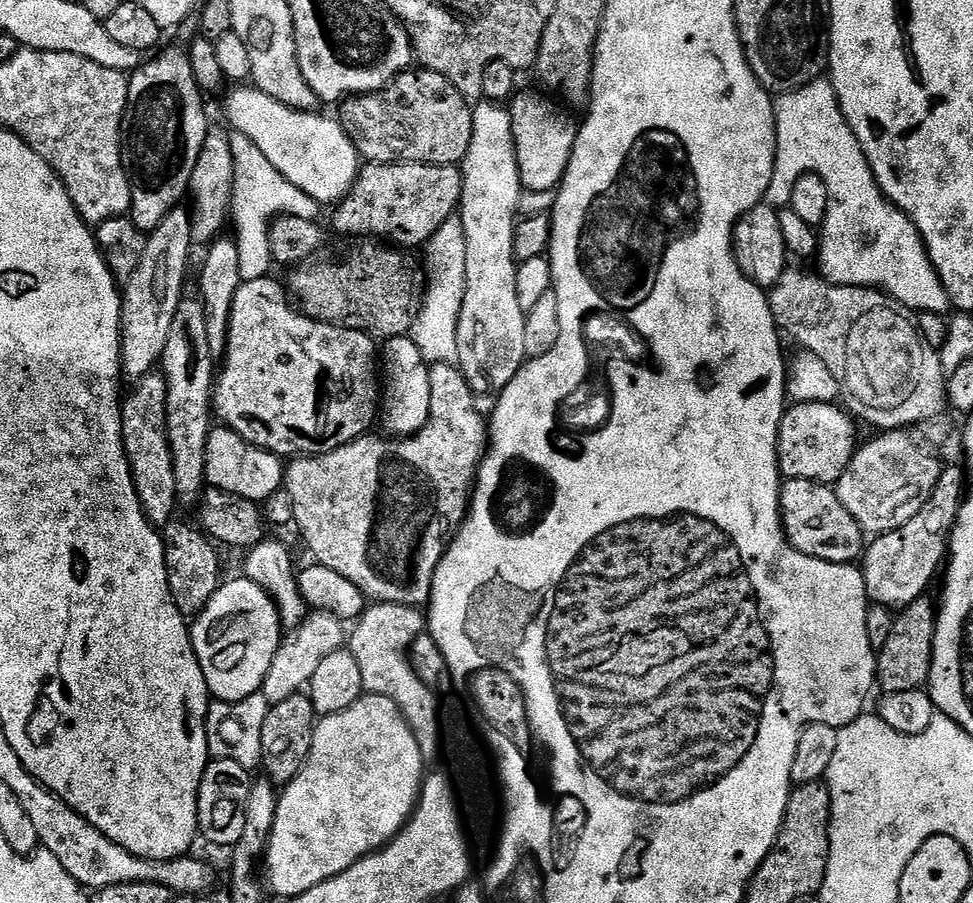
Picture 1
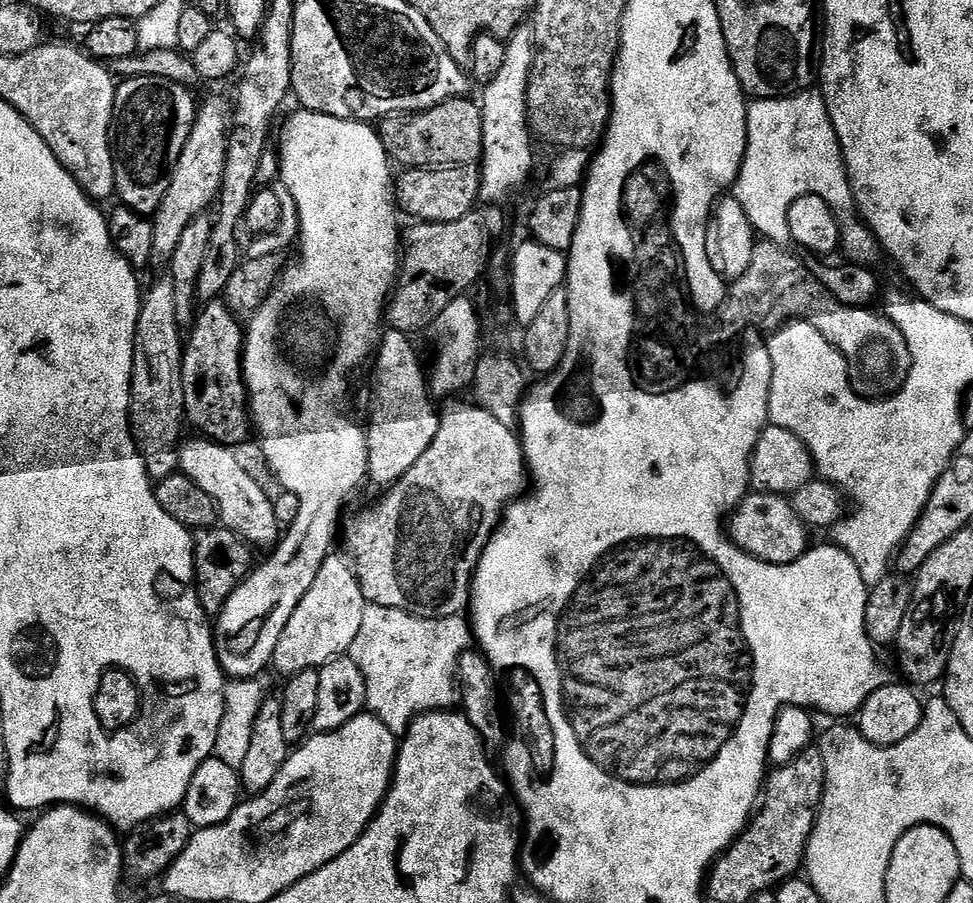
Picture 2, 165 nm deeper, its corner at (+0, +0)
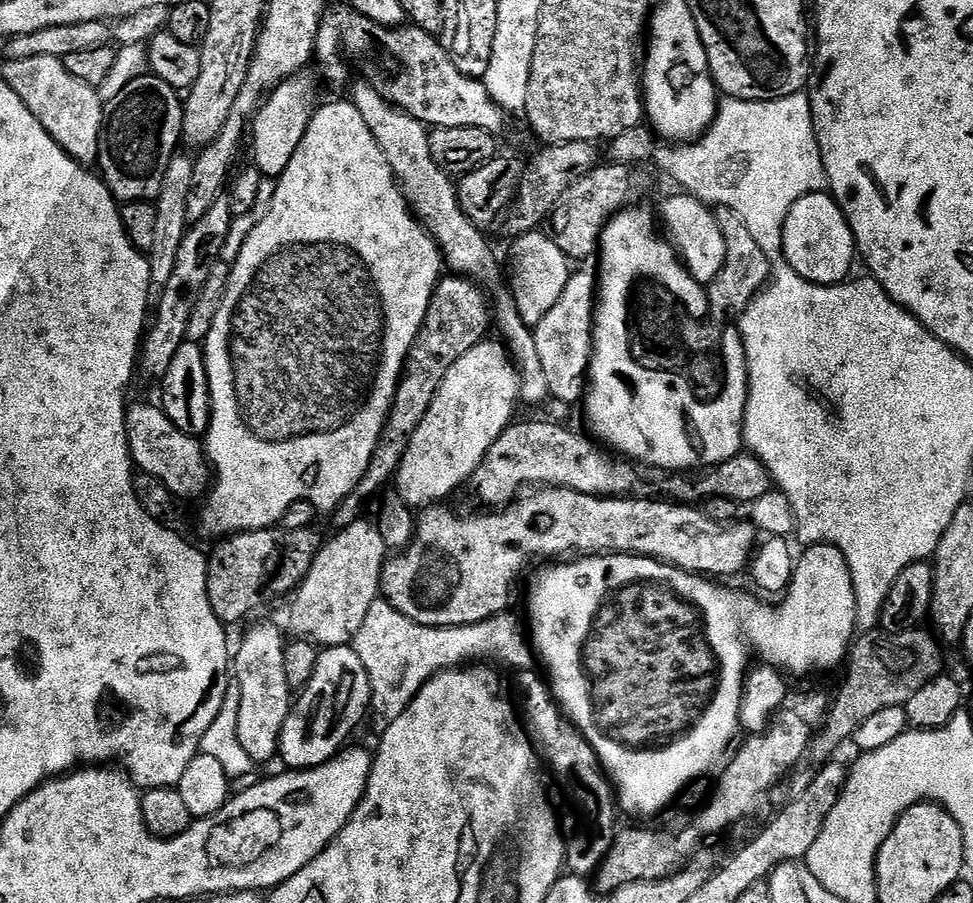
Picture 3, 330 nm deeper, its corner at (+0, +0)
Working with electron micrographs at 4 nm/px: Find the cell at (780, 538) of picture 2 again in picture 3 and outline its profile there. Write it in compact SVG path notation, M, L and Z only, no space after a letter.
M547 486L533 492L536 492L533 496L525 500L517 499L499 510L484 510L481 516L459 516L444 508L448 506L429 506L423 509L416 520L416 530L407 548L397 551L385 563L384 573L380 576L383 599L406 614L406 618L422 626L466 626L509 611L513 607L512 595L516 592L520 575L535 560L552 562L573 554L652 556L655 560L673 564L675 568L687 572L720 578L718 576L736 576L743 568L745 571L751 565L758 548L758 533L750 522L716 523L705 511L688 502L673 502L668 498L601 498L582 494L578 490Z

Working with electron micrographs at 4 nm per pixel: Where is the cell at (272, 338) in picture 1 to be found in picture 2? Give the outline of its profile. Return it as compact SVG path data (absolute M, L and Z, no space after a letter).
M223 299L207 301L203 305L204 313L195 319L192 337L187 337L182 366L182 386L184 387L184 415L187 423L201 428L207 439L225 446L237 446L250 432L250 397L244 386L244 338L246 335L239 324L237 313L228 307Z

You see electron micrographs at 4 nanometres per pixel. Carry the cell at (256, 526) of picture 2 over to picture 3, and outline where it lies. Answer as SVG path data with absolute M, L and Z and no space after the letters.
M132 402L128 406L126 426L133 465L143 475L158 478L158 482L162 482L171 490L173 497L196 500L201 495L201 499L214 480L203 443L197 437L178 430L178 426L170 422L163 407L153 404Z

